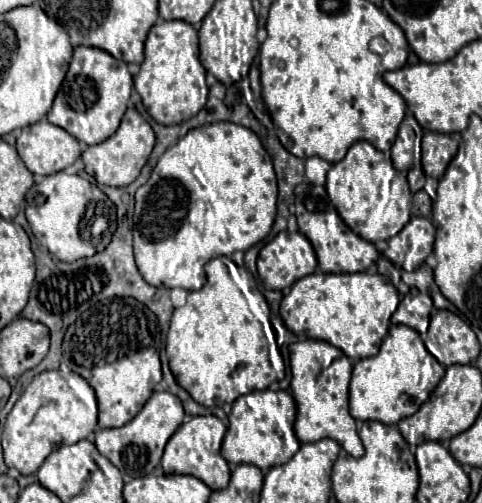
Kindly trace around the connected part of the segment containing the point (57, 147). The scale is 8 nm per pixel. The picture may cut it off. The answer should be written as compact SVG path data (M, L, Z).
M47 118L21 130L17 136L17 152L25 166L39 176L61 172L81 156L77 138L49 124Z

